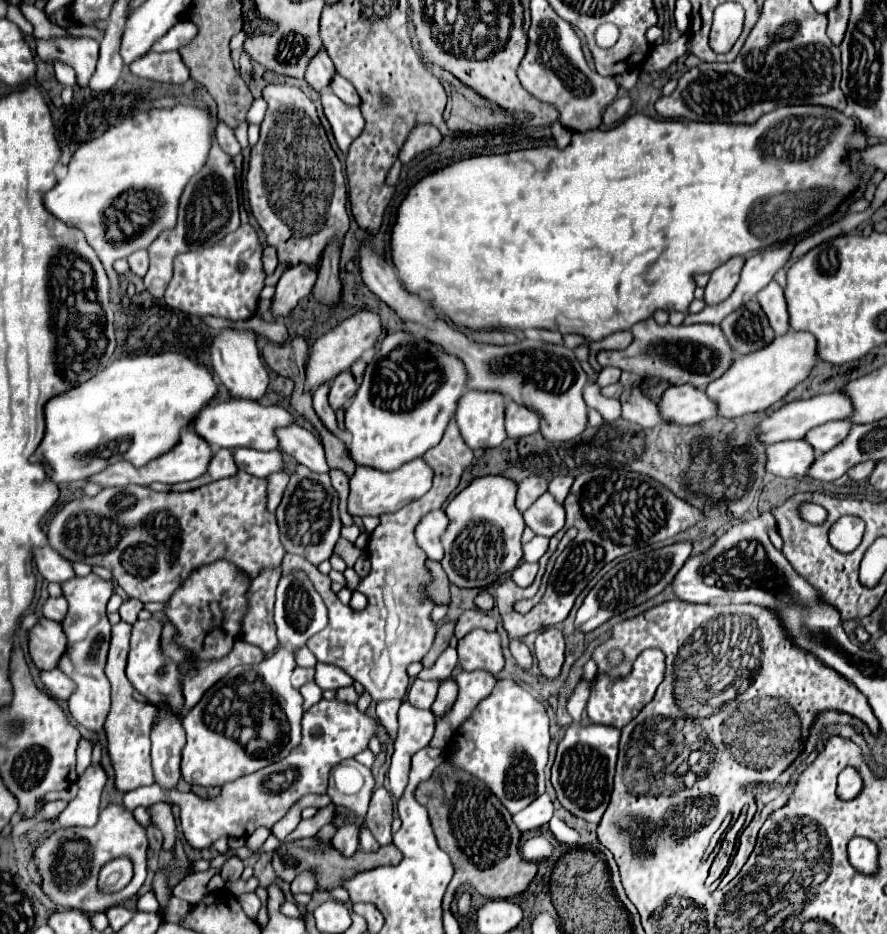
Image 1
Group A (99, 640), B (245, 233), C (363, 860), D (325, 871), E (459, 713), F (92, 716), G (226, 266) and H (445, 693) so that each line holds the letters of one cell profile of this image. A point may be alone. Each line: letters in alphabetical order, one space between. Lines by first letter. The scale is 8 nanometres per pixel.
A F
B G
C D
E
H

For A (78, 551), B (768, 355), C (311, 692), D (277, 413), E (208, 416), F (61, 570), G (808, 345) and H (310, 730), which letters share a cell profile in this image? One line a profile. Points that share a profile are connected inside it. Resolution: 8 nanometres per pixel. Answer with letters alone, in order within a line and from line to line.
A
B G
C
D E
F
H

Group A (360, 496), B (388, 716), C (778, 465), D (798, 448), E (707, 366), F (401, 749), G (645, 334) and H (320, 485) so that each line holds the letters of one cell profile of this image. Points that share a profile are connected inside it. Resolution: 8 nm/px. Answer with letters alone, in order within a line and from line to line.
A
B
C D
E G
F
H

